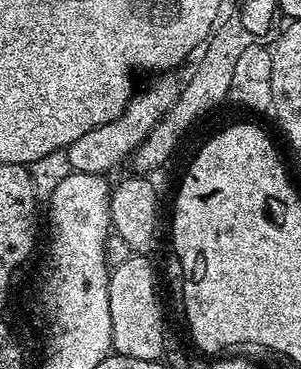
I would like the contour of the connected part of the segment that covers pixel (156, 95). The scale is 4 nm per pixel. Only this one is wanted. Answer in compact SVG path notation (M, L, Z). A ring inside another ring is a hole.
M172 74L161 75L157 80L160 81L149 92L144 92L141 96L140 93L133 95L126 110L118 118L106 122L106 126L98 126L89 133L82 134L64 150L71 171L105 175L131 157L137 146L149 136L150 130L154 130L154 126L158 126L161 118L172 109L182 87L181 81L176 81Z

